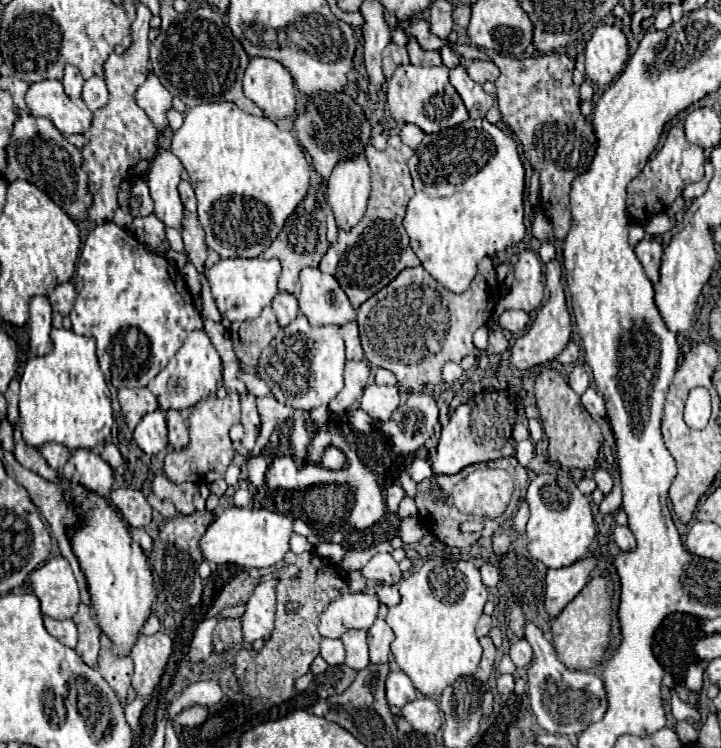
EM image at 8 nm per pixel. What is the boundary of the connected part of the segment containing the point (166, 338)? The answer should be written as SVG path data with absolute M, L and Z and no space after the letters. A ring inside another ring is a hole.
M114 222L98 224L88 234L82 252L74 276L78 296L70 312L72 330L96 340L98 364L114 388L148 386L186 336L202 328L200 316L192 310L192 294L178 276L170 276L164 256L148 252Z

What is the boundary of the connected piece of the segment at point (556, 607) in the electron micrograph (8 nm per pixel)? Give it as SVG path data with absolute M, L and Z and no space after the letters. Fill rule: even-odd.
M584 558L568 568L548 570L544 592L544 608L548 618L554 620L564 610L564 606L586 586L596 564L598 558Z

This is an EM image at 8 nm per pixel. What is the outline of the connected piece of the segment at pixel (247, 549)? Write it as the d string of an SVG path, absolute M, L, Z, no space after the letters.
M228 506L222 514L216 516L216 520L208 526L206 534L202 536L202 554L208 562L214 564L238 564L246 570L250 568L270 568L276 566L284 560L286 552L290 550L290 536L294 534L292 530L294 518L278 512L270 512L266 508L238 508L238 506Z

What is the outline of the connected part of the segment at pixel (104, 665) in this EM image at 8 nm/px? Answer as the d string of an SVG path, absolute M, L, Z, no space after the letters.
M100 636L100 644L102 644L102 648L100 648L100 660L98 660L96 670L112 686L120 704L126 706L126 690L130 686L130 678L132 678L132 670L134 670L132 660L130 660L130 656L126 656L126 658L114 656L110 642L104 636Z

